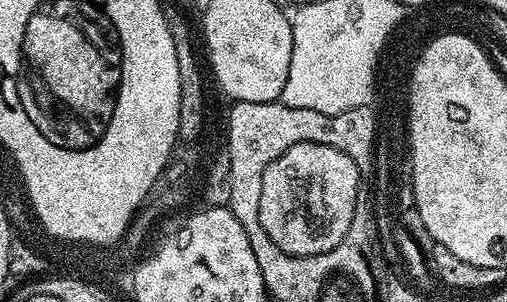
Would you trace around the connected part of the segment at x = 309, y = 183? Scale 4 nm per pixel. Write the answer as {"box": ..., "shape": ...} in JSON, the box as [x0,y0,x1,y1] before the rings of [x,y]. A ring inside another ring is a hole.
{"box":[259,142,362,255],"shape":[[[299,142],[275,158],[267,166],[259,193],[259,222],[263,230],[284,252],[290,255],[320,255],[332,251],[347,239],[360,196],[362,174],[354,159],[330,145]],[[340,178],[332,184],[340,186],[340,192],[316,192],[316,180]]]}

